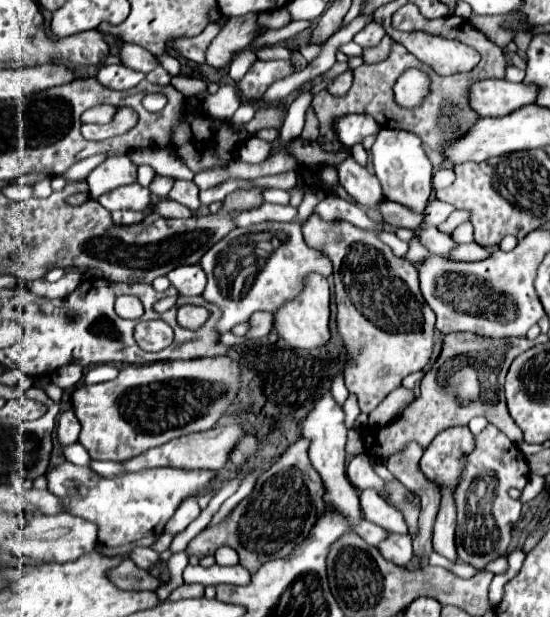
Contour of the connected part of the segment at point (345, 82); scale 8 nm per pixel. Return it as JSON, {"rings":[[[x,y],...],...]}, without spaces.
{"rings":[[[351,71],[339,75],[339,77],[335,79],[335,83],[329,85],[329,91],[331,91],[335,97],[343,97],[343,95],[349,91],[349,87],[351,87],[351,79],[353,79]]]}

